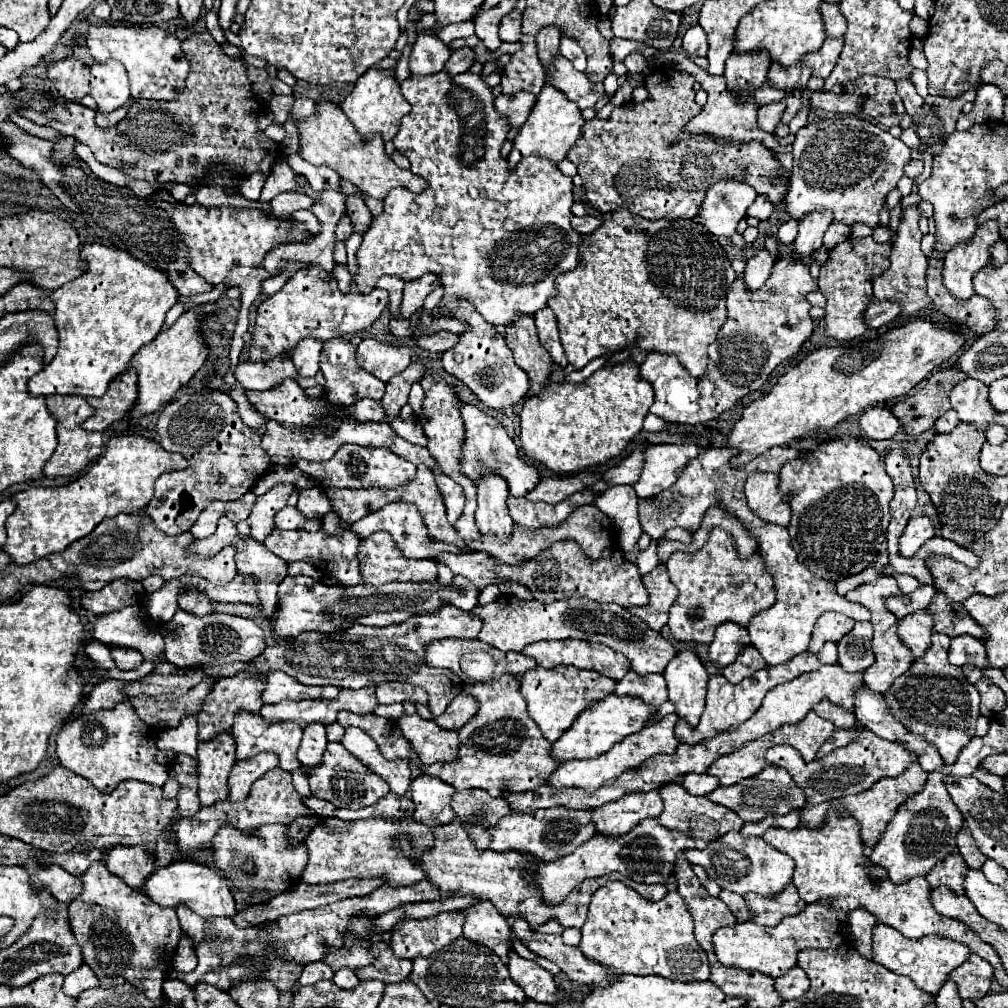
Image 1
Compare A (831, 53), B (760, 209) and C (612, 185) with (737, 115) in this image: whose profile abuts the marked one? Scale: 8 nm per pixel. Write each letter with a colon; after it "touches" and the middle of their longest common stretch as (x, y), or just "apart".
A: apart
B: apart
C: touches (722, 141)

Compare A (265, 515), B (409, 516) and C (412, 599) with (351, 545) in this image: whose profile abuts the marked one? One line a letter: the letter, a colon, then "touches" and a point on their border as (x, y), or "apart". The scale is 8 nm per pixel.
A: touches (268, 533)
B: touches (354, 533)
C: touches (351, 585)

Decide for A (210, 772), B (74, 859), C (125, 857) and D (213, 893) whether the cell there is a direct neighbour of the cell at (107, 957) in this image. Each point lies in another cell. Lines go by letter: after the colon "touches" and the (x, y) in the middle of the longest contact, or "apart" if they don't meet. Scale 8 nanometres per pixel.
A: apart
B: touches (90, 865)
C: touches (121, 878)
D: touches (155, 902)

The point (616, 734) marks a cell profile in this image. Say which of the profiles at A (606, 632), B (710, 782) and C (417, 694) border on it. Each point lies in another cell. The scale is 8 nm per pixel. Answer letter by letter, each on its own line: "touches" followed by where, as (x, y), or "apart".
A: apart
B: apart
C: apart

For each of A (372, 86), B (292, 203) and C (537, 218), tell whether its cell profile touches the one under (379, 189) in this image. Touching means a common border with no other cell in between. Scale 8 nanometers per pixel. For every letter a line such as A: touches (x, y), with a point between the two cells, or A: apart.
A: touches (355, 128)
B: apart
C: touches (407, 188)

